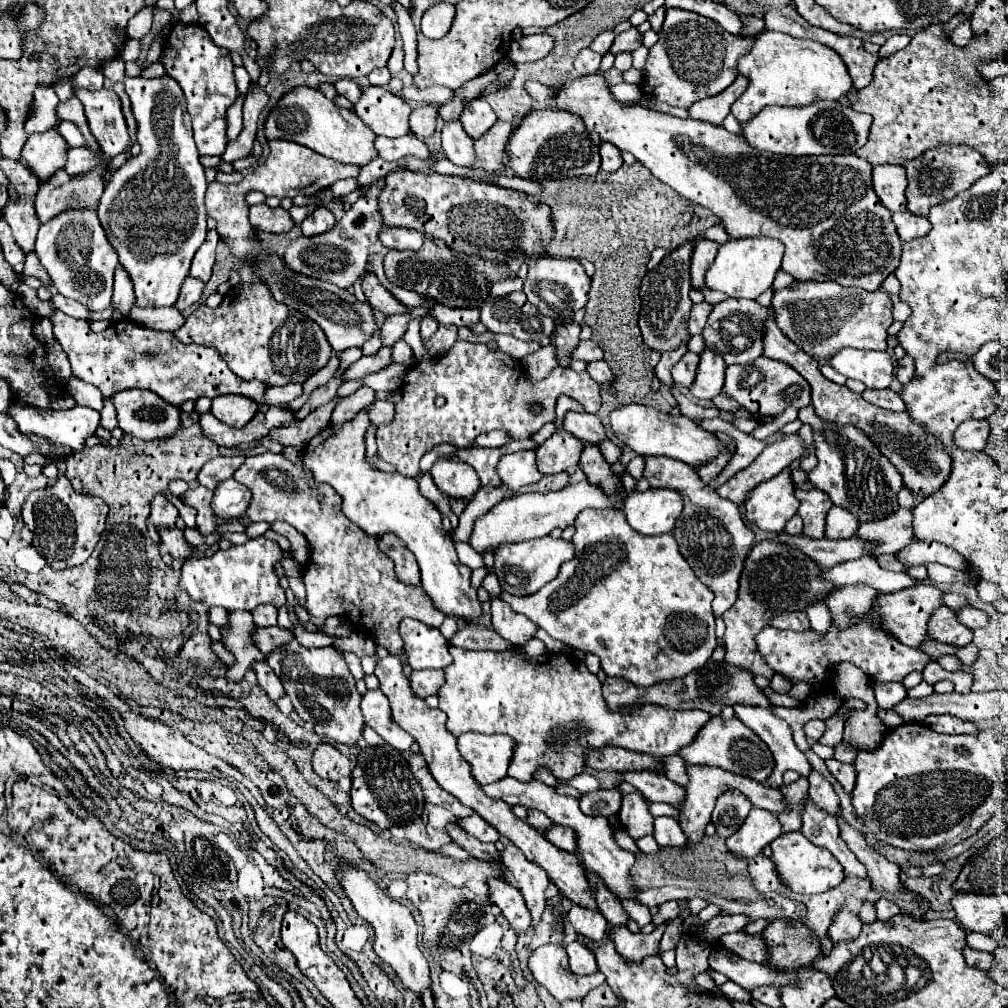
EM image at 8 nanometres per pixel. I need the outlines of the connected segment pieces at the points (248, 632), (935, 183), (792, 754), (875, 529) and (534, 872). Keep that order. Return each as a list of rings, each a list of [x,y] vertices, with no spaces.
[[[245,610],[229,612],[229,626],[221,628],[221,644],[229,654],[233,654],[233,664],[221,664],[213,662],[209,666],[201,662],[189,662],[189,666],[195,670],[197,676],[211,676],[211,678],[227,678],[229,682],[241,682],[245,674],[251,670],[255,662],[267,662],[265,654],[257,650],[253,642],[253,630],[255,622],[253,616]]]
[[[939,146],[937,150],[927,152],[913,162],[905,162],[907,170],[907,210],[917,216],[927,216],[929,208],[947,200],[953,200],[957,194],[965,192],[977,178],[989,174],[991,164],[969,146]]]
[[[733,706],[735,716],[749,726],[773,752],[775,758],[775,770],[769,776],[767,784],[773,786],[783,786],[783,772],[795,770],[799,776],[807,778],[811,774],[811,766],[805,758],[805,754],[795,746],[791,728],[785,720],[773,716],[767,708],[759,706]]]
[[[899,508],[891,516],[879,520],[879,522],[865,522],[859,524],[857,538],[865,538],[865,542],[877,542],[877,550],[873,550],[873,558],[879,558],[883,554],[893,554],[901,550],[905,544],[913,540],[913,514],[905,508]]]
[[[511,842],[501,852],[501,862],[511,872],[515,886],[519,888],[521,896],[525,898],[527,910],[531,912],[531,926],[537,928],[537,924],[541,922],[541,914],[545,910],[545,894],[543,892],[549,882],[545,870],[541,870],[537,864],[529,862],[521,854],[521,850],[517,850],[517,846],[513,846]]]

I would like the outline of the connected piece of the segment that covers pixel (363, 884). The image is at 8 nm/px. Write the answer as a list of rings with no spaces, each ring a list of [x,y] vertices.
[[[341,868],[337,872],[337,878],[341,880],[345,894],[349,896],[351,904],[355,906],[357,914],[367,920],[375,930],[373,950],[375,954],[391,966],[395,976],[401,980],[401,984],[423,998],[425,990],[431,990],[431,970],[427,964],[427,958],[417,946],[417,922],[411,916],[411,910],[407,906],[401,906],[399,902],[387,898],[387,894],[363,872],[357,868]]]

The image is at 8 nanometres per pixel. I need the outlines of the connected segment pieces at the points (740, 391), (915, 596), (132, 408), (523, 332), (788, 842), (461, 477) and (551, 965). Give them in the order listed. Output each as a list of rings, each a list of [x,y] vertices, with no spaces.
[[[765,356],[757,358],[753,364],[729,366],[725,370],[723,392],[733,398],[741,408],[761,416],[779,416],[789,406],[803,408],[809,404],[809,384],[805,382],[805,378],[789,368],[785,362],[769,360]]]
[[[917,584],[913,588],[905,588],[895,594],[879,594],[877,602],[873,604],[873,610],[877,614],[881,614],[881,626],[887,632],[891,632],[903,644],[907,644],[911,648],[919,648],[923,642],[931,640],[929,632],[927,632],[927,624],[929,624],[929,618],[933,616],[933,610],[943,606],[943,594],[945,592],[937,586]]]
[[[123,390],[113,396],[119,428],[143,440],[173,436],[179,428],[177,406],[167,404],[149,390]]]
[[[513,292],[487,300],[481,308],[481,322],[491,332],[511,334],[527,342],[541,342],[541,338],[551,336],[555,330],[555,322],[531,306],[525,292]]]
[[[803,832],[781,834],[771,844],[771,850],[773,850],[773,862],[777,866],[777,872],[779,872],[781,880],[793,892],[821,894],[821,892],[827,892],[827,890],[835,888],[843,880],[843,876],[845,876],[841,864],[835,860],[835,856],[829,850],[825,850],[825,848],[815,846],[813,842],[809,842],[803,836]]]
[[[437,458],[437,462],[431,468],[431,476],[437,488],[453,498],[471,498],[479,488],[479,476],[473,470],[473,466],[457,458]]]
[[[547,944],[543,948],[537,948],[531,954],[529,970],[533,978],[541,986],[545,986],[557,1000],[583,998],[589,990],[605,982],[605,976],[601,972],[593,976],[575,976],[569,970],[565,948],[559,944]]]

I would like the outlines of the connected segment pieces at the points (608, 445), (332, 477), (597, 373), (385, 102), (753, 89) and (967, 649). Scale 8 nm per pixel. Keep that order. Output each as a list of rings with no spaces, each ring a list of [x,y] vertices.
[[[605,440],[605,442],[601,442],[601,446],[599,446],[599,450],[601,450],[601,454],[609,460],[609,464],[613,464],[613,462],[617,462],[617,458],[619,458],[619,448],[611,442],[611,440]]]
[[[369,406],[361,408],[353,420],[321,428],[305,446],[303,466],[311,472],[315,484],[331,484],[343,498],[343,514],[361,530],[373,536],[395,534],[405,542],[405,548],[415,554],[421,568],[421,588],[433,604],[447,616],[475,618],[481,616],[477,590],[471,588],[471,570],[457,558],[451,536],[441,524],[441,514],[427,500],[415,478],[375,470],[365,458],[365,432],[371,426]]]
[[[603,360],[587,364],[587,372],[589,372],[589,376],[591,376],[597,384],[603,384],[603,382],[611,382],[611,380],[613,380],[613,372],[609,370],[609,366],[607,366]]]
[[[365,86],[359,102],[353,106],[353,112],[369,126],[377,136],[397,138],[409,132],[409,104],[391,94],[387,88]]]
[[[771,30],[755,36],[751,50],[739,58],[737,70],[749,80],[747,90],[731,106],[731,114],[739,122],[751,120],[761,108],[771,104],[807,106],[821,100],[839,100],[853,88],[845,64],[833,50],[813,40],[799,40]]]
[[[967,644],[967,646],[959,648],[955,656],[959,656],[959,658],[963,660],[963,664],[965,664],[967,668],[971,668],[971,666],[973,666],[973,662],[975,662],[975,658],[977,658],[977,654],[979,654],[977,646],[975,646],[975,644]]]

